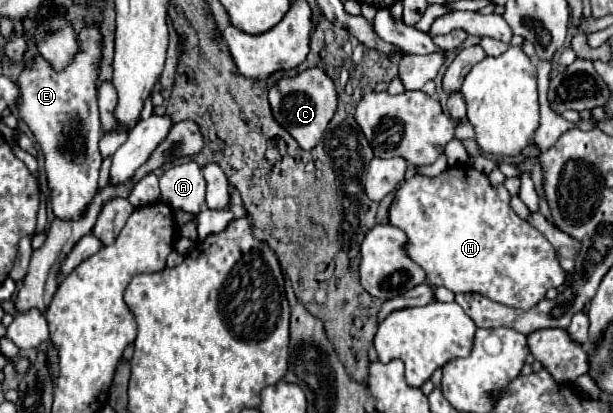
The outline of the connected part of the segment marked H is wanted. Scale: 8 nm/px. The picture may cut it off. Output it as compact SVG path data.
M472 166L448 168L436 178L412 176L398 188L390 224L408 236L408 256L426 270L426 282L458 292L476 292L494 302L530 310L550 288L566 280L554 248L514 214L504 186L492 186Z

